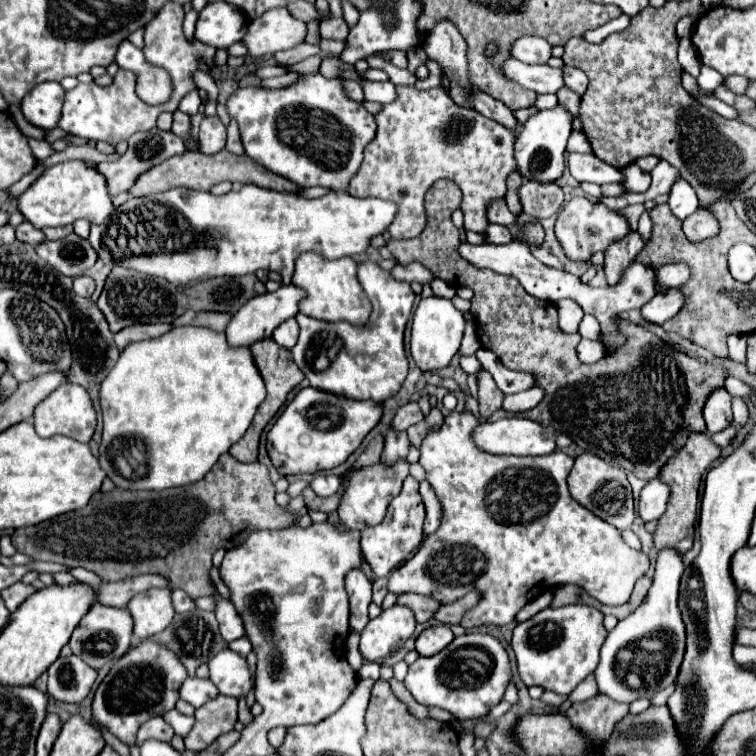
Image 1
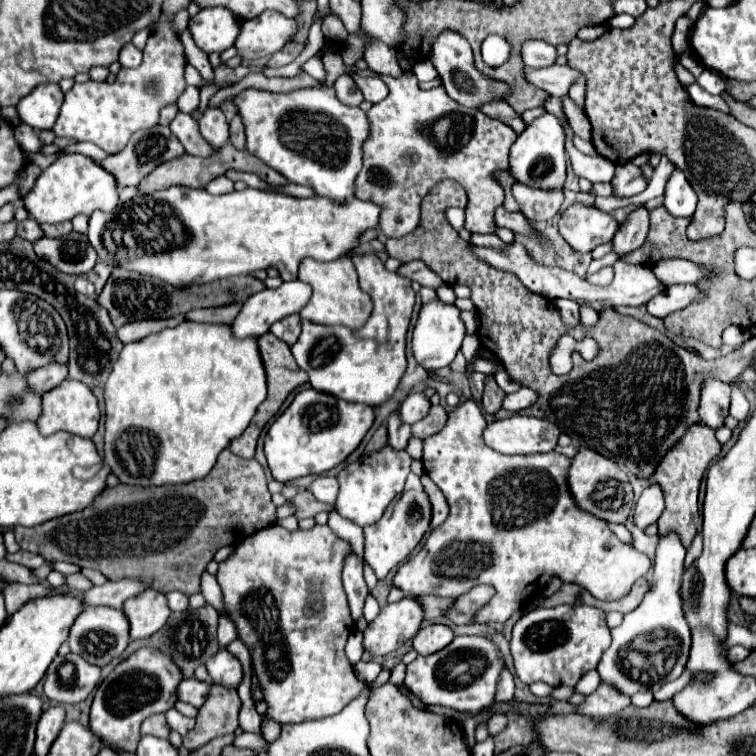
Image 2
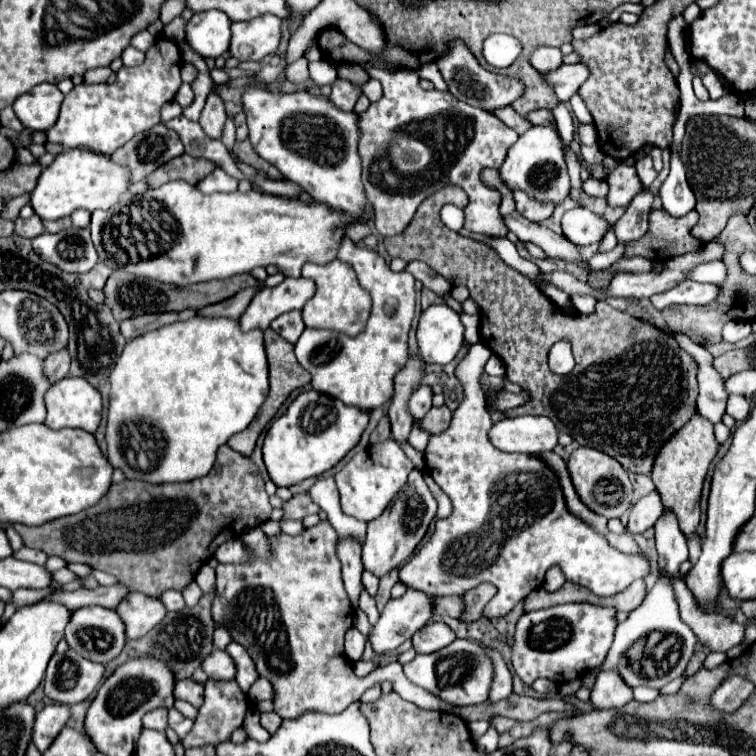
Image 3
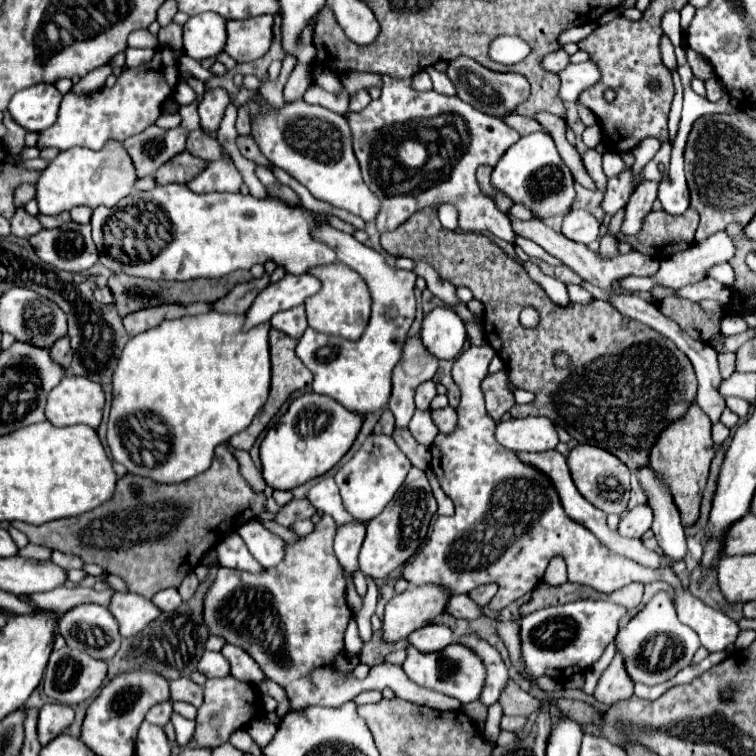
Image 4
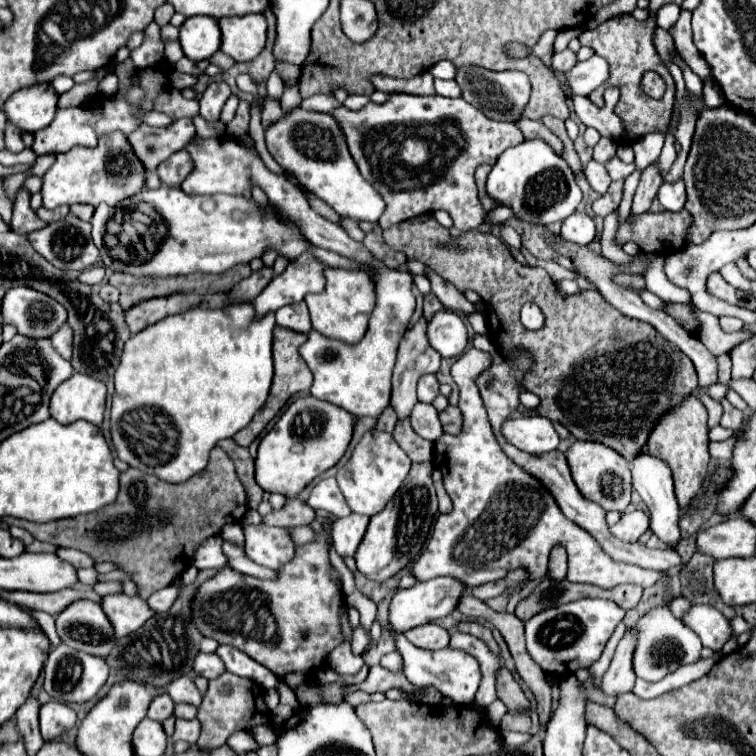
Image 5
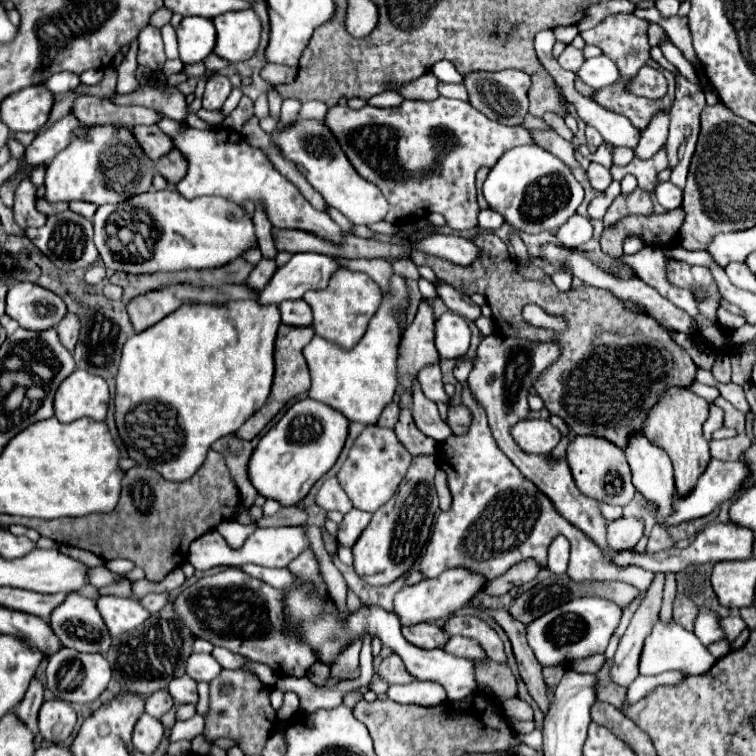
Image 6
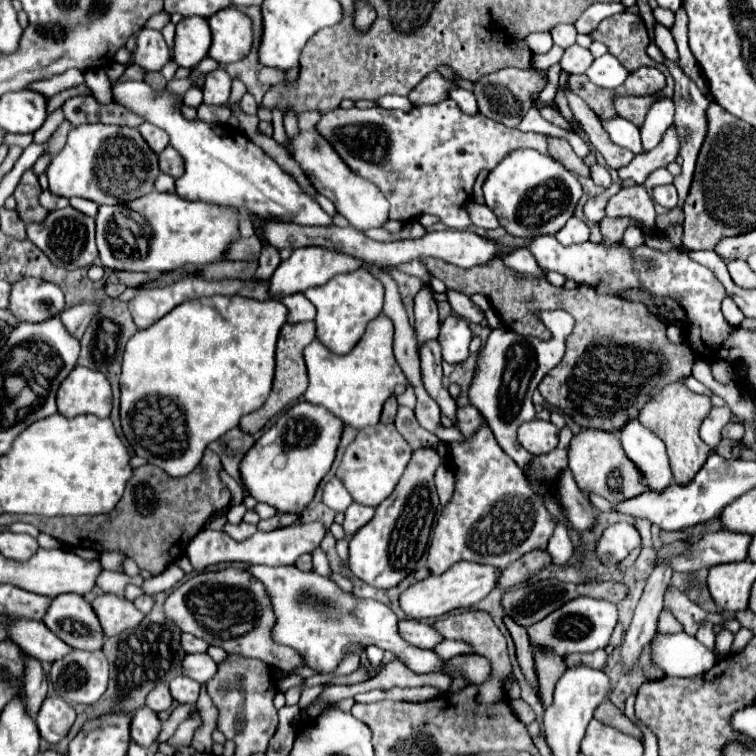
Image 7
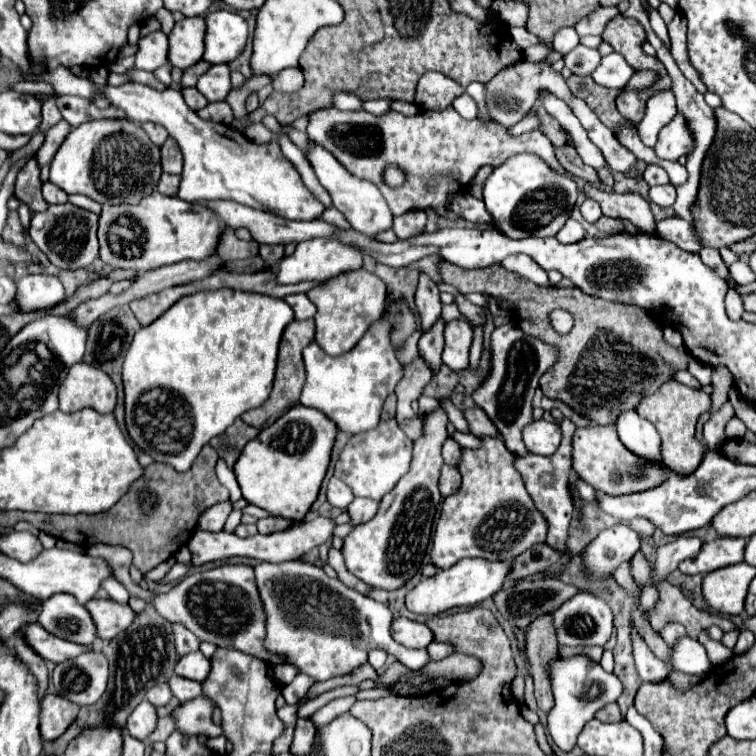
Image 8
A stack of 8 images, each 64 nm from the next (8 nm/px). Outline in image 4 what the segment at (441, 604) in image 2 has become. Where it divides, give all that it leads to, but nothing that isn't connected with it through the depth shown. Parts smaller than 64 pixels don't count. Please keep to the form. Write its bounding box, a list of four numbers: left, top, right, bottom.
[446,594,482,620]

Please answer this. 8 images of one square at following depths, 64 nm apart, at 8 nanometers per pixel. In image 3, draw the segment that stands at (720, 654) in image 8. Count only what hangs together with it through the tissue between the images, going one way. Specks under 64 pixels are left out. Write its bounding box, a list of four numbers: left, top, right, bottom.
[400,342,744,652]

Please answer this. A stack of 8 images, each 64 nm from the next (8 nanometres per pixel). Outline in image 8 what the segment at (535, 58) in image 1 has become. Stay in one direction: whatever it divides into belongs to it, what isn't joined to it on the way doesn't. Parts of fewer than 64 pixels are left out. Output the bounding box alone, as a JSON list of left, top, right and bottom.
[564,44,602,76]

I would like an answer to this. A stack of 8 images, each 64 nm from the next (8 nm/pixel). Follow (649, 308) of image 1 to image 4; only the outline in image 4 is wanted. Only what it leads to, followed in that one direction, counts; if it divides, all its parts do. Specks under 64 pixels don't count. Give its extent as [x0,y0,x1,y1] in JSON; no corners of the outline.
[678,278,732,304]

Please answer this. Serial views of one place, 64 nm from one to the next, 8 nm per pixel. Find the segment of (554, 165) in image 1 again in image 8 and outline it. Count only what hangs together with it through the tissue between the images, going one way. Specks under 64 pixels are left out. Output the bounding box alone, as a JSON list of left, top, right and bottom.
[484,154,576,238]

